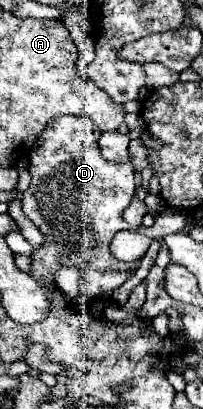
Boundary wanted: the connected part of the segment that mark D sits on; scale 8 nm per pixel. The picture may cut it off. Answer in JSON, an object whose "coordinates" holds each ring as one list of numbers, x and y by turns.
{"coordinates":[[60,115,54,117,44,133,38,137,32,153,30,153,30,189,22,193,22,211,24,215,46,235,44,247,36,249,32,255,32,277,50,287,54,281,54,271,60,267,76,267,76,269,124,269,126,265,110,255,108,247,112,235,120,229,128,229,122,221,122,211,130,205,134,197,134,167,130,163,112,163,102,159,98,151,100,129,96,129,94,121,80,115]]}

